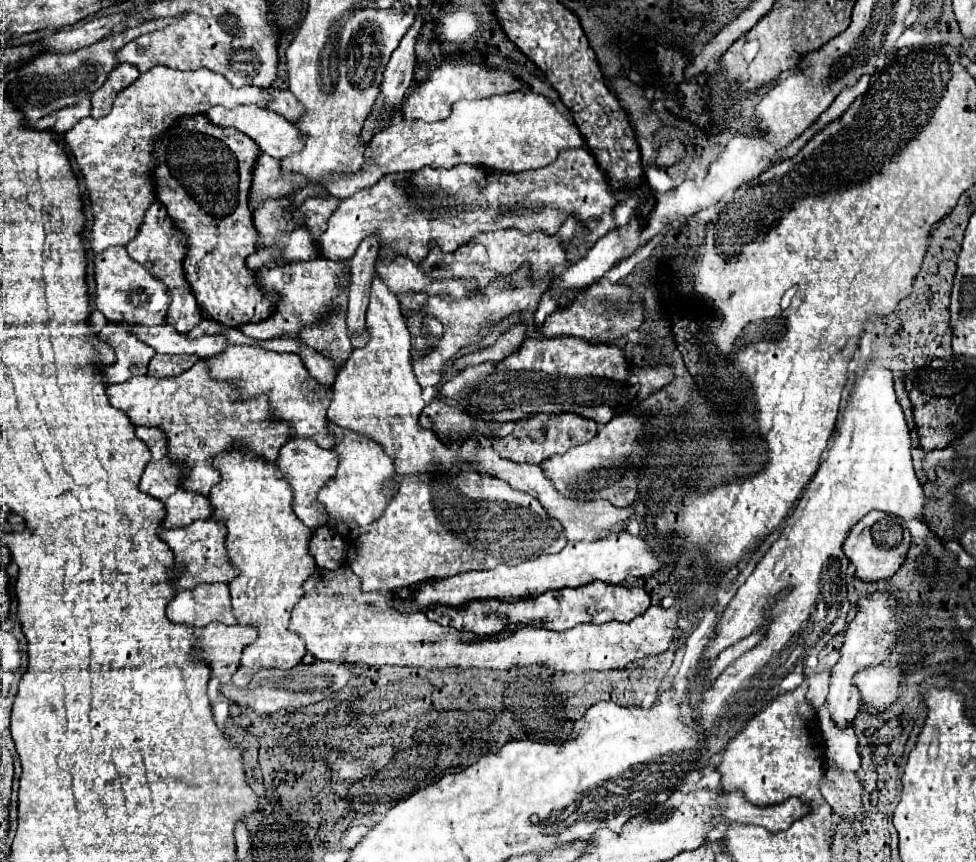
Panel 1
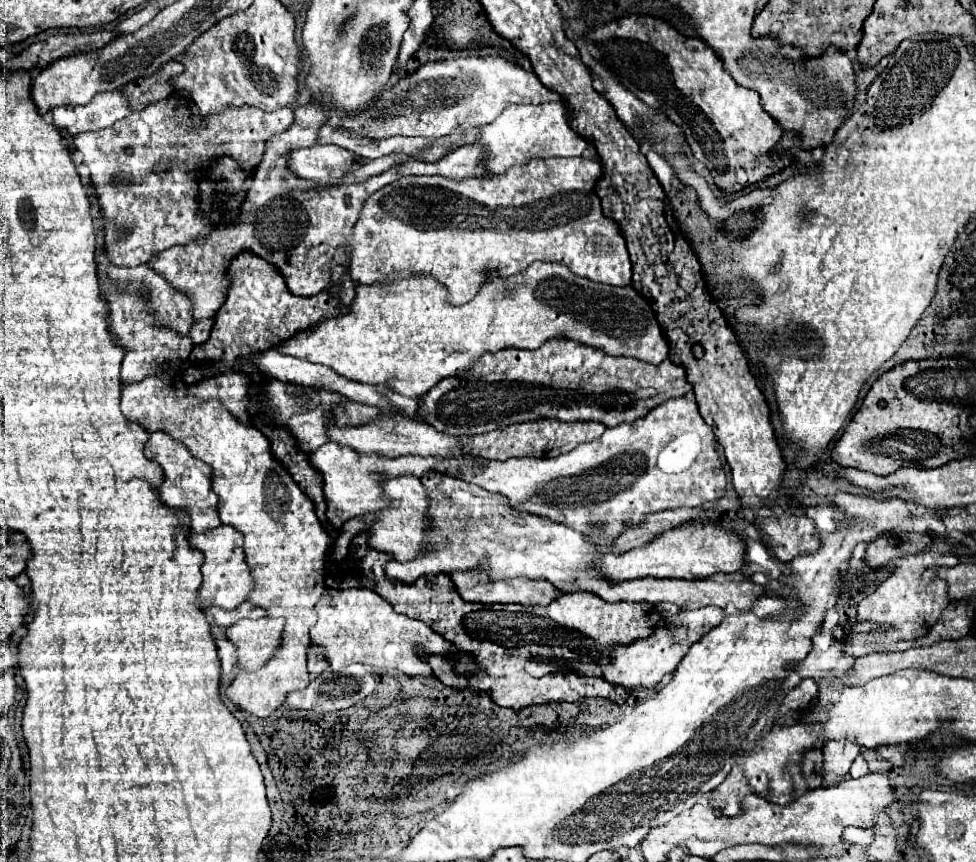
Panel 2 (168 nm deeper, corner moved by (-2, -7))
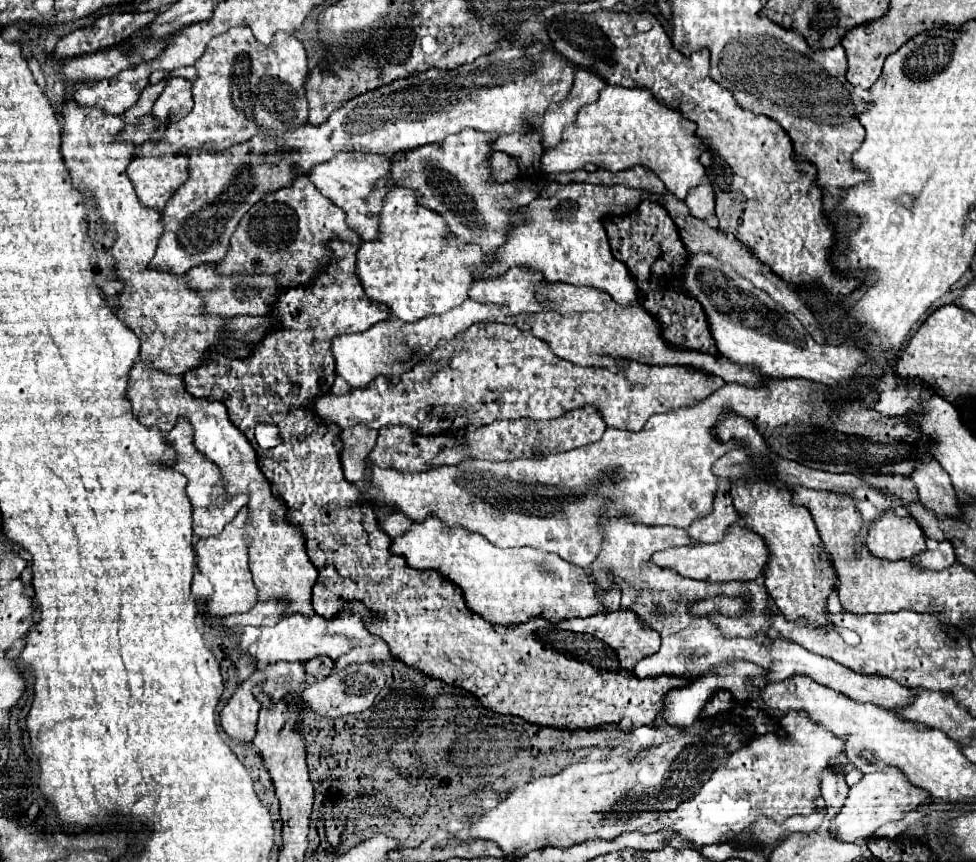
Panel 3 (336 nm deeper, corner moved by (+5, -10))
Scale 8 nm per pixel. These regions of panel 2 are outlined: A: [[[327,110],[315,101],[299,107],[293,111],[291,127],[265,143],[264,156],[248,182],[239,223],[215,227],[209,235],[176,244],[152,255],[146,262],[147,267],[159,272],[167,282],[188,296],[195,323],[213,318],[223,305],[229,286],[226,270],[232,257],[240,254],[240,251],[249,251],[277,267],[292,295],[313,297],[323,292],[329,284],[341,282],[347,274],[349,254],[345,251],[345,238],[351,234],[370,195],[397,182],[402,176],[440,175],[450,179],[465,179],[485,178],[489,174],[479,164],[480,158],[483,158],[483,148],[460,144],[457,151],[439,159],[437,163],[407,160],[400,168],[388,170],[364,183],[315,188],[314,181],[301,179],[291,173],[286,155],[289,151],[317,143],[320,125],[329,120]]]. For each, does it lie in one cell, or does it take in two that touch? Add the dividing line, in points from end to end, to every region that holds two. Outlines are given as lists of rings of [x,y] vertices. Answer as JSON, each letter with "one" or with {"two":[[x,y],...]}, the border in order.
{"A":"one"}

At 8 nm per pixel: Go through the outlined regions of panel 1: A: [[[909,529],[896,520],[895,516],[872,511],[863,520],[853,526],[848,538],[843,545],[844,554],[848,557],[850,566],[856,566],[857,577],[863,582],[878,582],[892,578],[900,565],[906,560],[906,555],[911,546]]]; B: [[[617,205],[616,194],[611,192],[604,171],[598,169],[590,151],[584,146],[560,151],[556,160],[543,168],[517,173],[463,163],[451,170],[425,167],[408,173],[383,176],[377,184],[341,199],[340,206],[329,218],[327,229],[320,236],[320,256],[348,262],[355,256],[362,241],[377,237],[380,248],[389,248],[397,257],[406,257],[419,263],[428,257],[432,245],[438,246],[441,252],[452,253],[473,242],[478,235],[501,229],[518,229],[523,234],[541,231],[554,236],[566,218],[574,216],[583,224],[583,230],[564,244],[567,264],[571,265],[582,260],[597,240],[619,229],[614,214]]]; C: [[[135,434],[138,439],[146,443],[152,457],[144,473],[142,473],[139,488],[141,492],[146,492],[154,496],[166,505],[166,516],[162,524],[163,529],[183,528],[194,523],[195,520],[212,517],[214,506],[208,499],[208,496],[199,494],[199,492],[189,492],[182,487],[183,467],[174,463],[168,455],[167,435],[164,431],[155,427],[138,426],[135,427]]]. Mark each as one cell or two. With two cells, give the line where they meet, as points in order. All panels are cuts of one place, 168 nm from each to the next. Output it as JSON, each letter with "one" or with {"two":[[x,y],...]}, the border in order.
{"A":"one","B":"one","C":"one"}

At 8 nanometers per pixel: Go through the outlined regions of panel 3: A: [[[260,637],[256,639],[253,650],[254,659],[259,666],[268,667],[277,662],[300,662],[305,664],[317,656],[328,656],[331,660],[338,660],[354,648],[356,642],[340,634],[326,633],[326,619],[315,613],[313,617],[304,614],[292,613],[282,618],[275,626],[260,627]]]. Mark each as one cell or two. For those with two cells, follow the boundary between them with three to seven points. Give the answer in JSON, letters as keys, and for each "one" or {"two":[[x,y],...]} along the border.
{"A":"one"}

